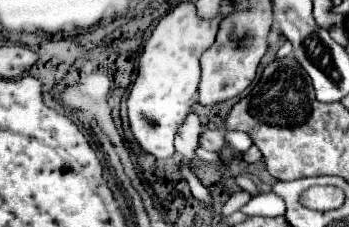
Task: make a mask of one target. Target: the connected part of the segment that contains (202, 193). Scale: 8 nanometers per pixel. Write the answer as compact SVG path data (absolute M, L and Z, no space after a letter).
M197 176L189 182L189 186L191 186L191 192L193 192L193 196L195 196L195 200L199 200L201 204L205 204L205 208L207 210L211 210L211 196L209 196L209 190L197 180Z

